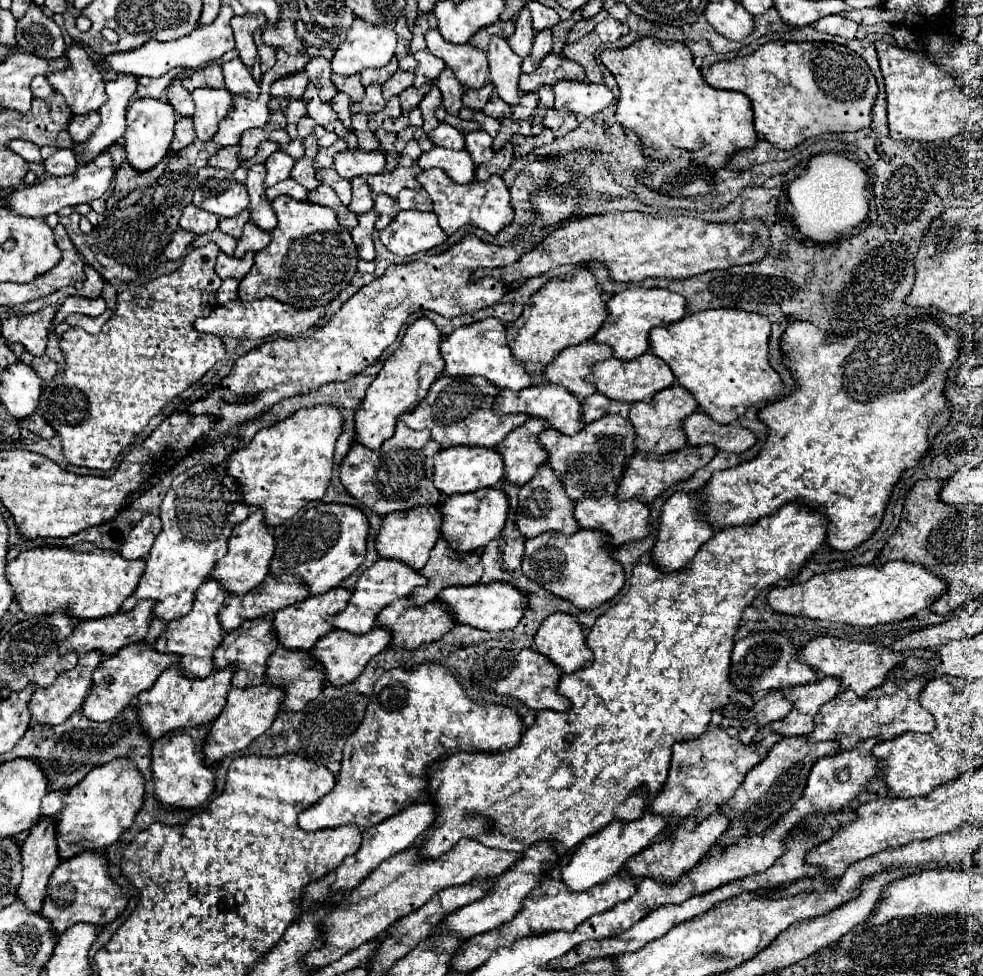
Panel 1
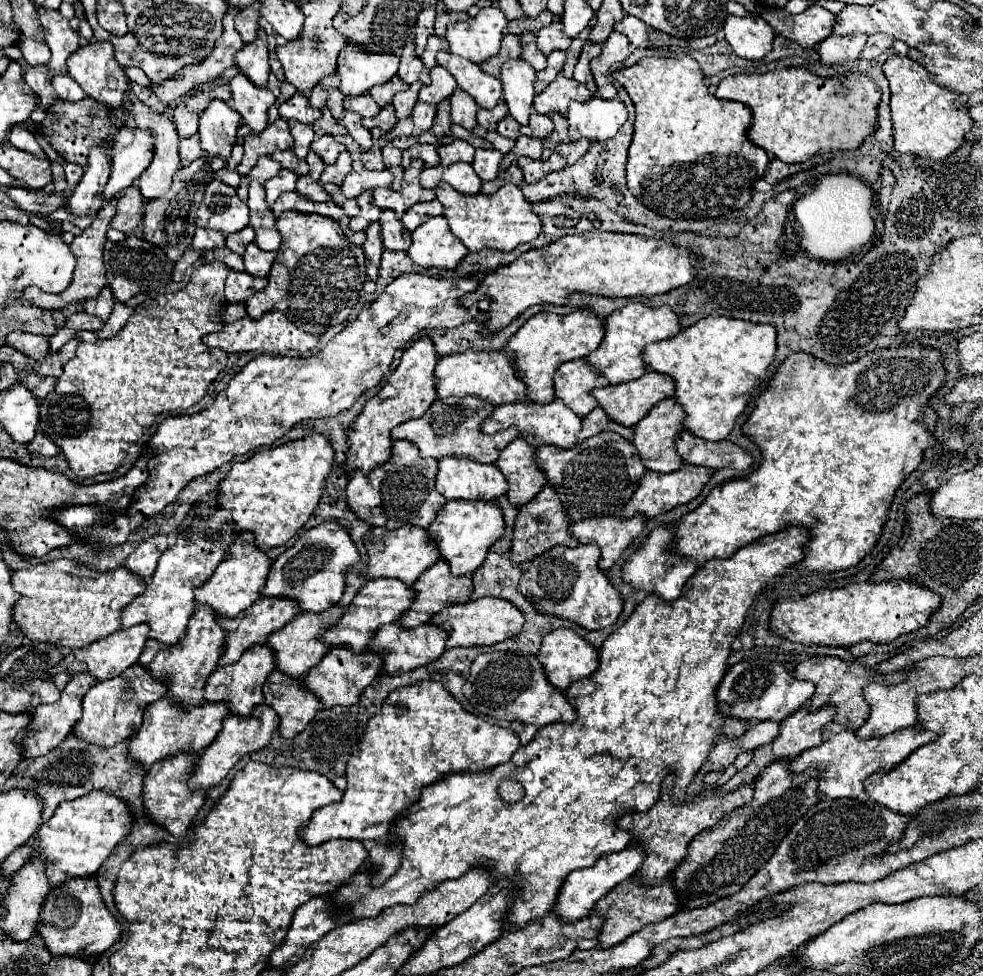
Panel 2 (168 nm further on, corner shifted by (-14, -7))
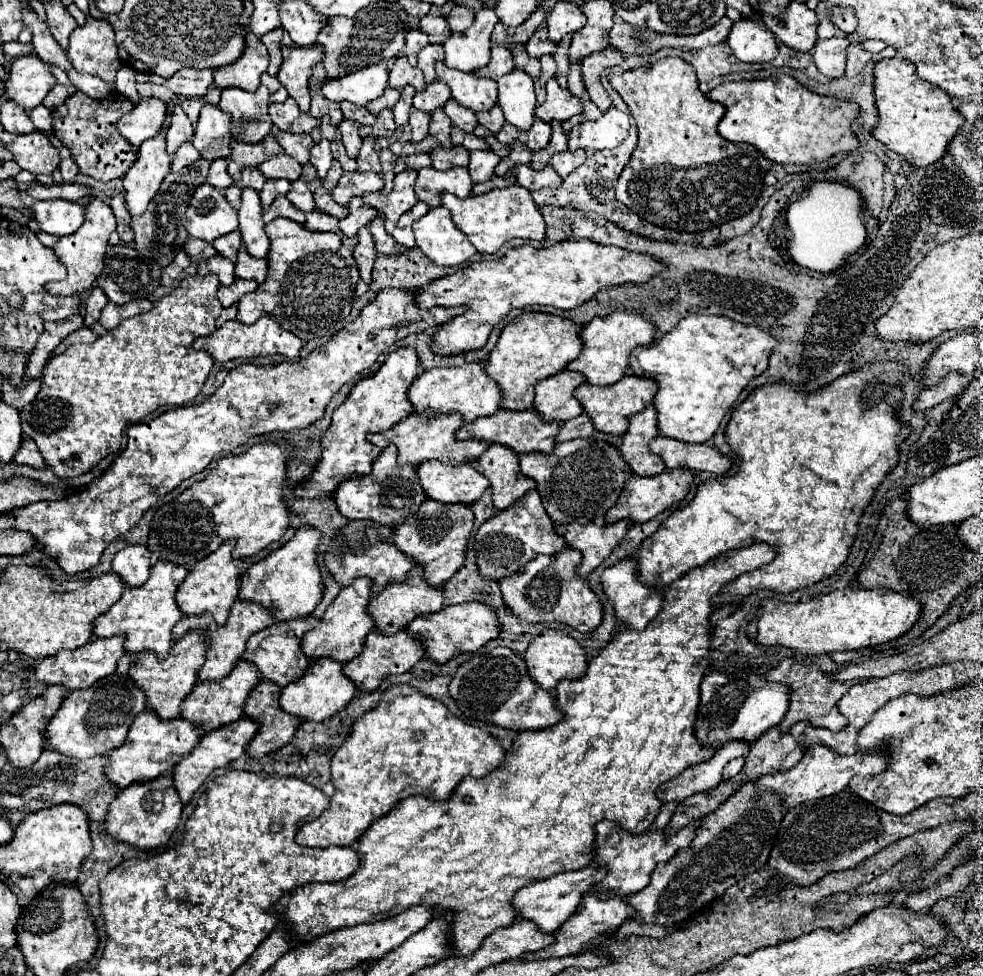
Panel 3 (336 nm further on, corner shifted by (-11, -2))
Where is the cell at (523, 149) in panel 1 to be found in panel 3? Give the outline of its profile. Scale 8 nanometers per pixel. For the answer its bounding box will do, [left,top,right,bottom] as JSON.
[515,165,561,191]

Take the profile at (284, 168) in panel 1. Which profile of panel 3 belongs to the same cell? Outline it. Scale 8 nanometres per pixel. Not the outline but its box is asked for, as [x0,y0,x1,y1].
[259,179,291,207]

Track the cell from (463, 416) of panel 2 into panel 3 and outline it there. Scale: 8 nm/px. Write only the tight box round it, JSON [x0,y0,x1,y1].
[367,409,489,465]

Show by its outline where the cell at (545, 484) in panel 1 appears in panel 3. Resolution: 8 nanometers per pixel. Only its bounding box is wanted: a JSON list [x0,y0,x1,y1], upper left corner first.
[475,489,567,579]

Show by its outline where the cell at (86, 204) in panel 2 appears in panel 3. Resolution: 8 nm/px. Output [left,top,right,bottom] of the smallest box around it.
[33,201,85,237]

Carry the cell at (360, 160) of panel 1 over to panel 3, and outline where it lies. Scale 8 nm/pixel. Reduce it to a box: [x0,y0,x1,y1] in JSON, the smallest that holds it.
[333,171,385,205]

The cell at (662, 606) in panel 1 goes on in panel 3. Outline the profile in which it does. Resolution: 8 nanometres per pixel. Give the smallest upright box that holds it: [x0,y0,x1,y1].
[275,543,775,955]

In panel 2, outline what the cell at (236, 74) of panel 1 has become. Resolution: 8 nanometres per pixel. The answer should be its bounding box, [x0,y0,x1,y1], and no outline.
[230,74,274,134]

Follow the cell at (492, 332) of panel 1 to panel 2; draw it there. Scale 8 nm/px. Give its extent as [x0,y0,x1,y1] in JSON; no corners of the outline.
[434,350,526,406]

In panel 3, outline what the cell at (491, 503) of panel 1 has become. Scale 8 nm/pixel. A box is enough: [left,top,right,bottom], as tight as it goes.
[393,499,473,587]

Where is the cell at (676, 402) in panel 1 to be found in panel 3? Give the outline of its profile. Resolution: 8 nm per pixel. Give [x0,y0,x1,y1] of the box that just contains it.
[621,405,665,477]

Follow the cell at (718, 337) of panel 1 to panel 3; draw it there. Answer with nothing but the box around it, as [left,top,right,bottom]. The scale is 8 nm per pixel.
[629,313,775,443]

